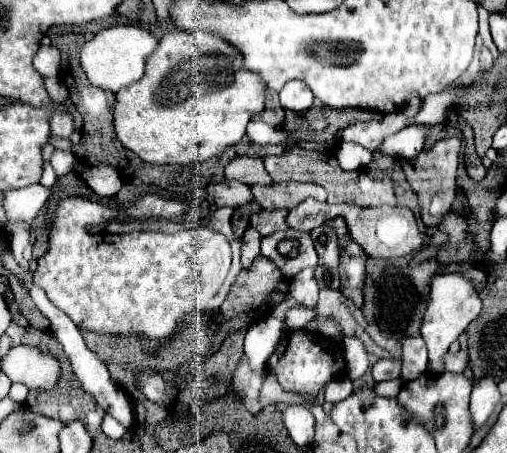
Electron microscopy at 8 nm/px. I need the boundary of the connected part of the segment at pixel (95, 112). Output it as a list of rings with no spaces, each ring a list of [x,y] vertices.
[[[64,34],[64,36],[56,36],[52,38],[52,46],[56,46],[62,52],[62,68],[60,68],[60,80],[68,86],[68,90],[72,92],[72,98],[80,110],[80,114],[84,116],[84,126],[82,126],[82,140],[80,144],[76,144],[72,150],[78,156],[78,160],[90,164],[98,164],[102,160],[110,162],[114,168],[124,168],[126,166],[126,152],[124,146],[116,140],[114,134],[114,124],[112,124],[112,106],[114,106],[114,94],[102,88],[96,88],[92,84],[88,84],[84,70],[80,66],[80,48],[88,38],[82,34]]]

